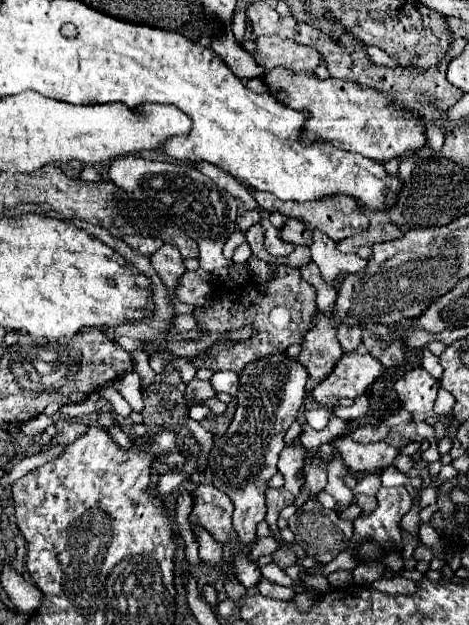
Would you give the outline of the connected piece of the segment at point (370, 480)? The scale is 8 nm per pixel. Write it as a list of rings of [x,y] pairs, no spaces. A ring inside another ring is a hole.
[[[372,473],[372,475],[366,475],[354,489],[352,489],[352,493],[354,493],[354,499],[350,501],[350,505],[354,505],[356,503],[356,495],[376,495],[378,493],[378,489],[380,489],[380,475],[378,473]]]

